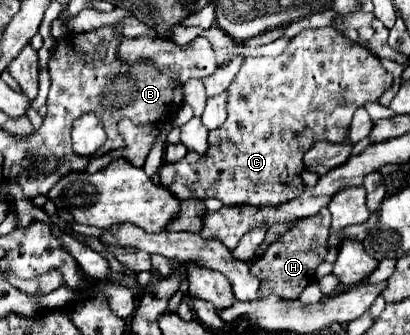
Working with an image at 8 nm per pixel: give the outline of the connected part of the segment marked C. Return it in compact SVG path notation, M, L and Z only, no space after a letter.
M314 28L306 29L302 31L298 36L294 36L286 50L276 56L276 58L246 58L238 76L232 80L230 88L228 88L228 118L226 122L212 130L208 134L208 152L206 156L198 156L196 152L188 152L184 156L184 160L178 160L176 164L164 164L160 168L160 182L178 198L178 200L186 200L186 198L192 198L192 200L204 200L204 198L218 198L220 202L232 206L232 204L254 204L254 206L260 206L260 204L280 204L284 200L290 200L292 196L296 196L296 192L302 190L304 182L300 180L300 172L304 170L304 164L302 164L302 158L304 154L308 152L308 148L312 148L312 144L320 142L320 140L326 140L326 142L332 142L332 144L340 144L346 140L348 136L348 128L350 128L350 122L352 122L352 114L358 106L364 106L368 102L376 102L392 84L392 74L388 70L384 70L382 62L368 50L368 48L362 48L360 44L348 40L342 32L334 30L334 28Z

